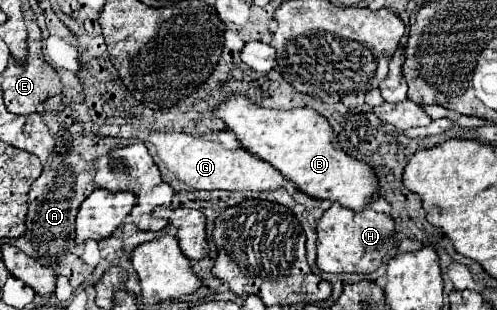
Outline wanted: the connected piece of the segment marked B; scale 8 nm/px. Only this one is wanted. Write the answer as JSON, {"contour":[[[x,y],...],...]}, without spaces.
{"contour":[[[241,94],[227,98],[217,108],[227,128],[239,138],[239,142],[255,156],[277,168],[289,182],[301,192],[313,198],[327,198],[329,202],[343,204],[355,212],[363,212],[371,200],[381,196],[381,184],[377,184],[377,172],[363,160],[357,160],[337,144],[331,124],[315,110],[269,110],[255,106]]]}

